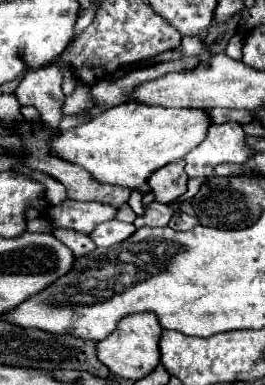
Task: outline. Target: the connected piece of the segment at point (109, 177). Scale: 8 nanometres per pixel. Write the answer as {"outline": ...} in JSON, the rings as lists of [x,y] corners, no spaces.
{"outline":[[[124,102],[100,112],[84,126],[72,130],[56,130],[48,144],[50,154],[66,162],[82,166],[100,184],[124,186],[138,190],[154,170],[184,158],[198,146],[208,132],[210,118],[196,108],[156,108],[136,102]]]}

